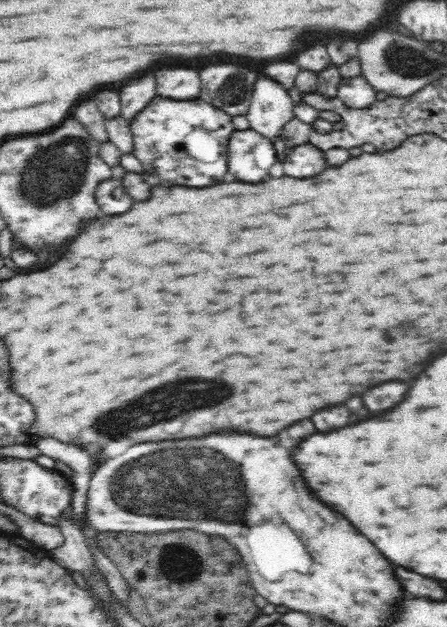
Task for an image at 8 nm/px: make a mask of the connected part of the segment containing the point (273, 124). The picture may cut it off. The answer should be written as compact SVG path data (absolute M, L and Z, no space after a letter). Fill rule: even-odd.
M259 78L254 83L253 96L246 112L249 129L266 139L281 136L285 124L295 118L294 101L287 90L269 78Z

